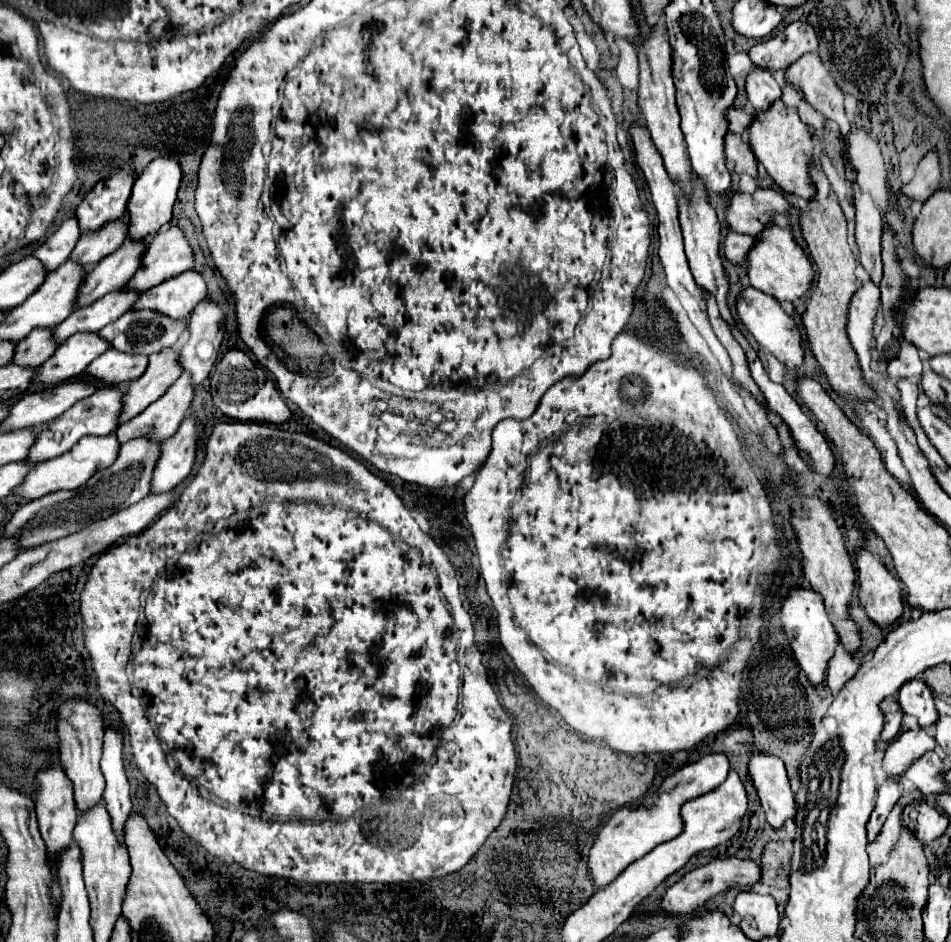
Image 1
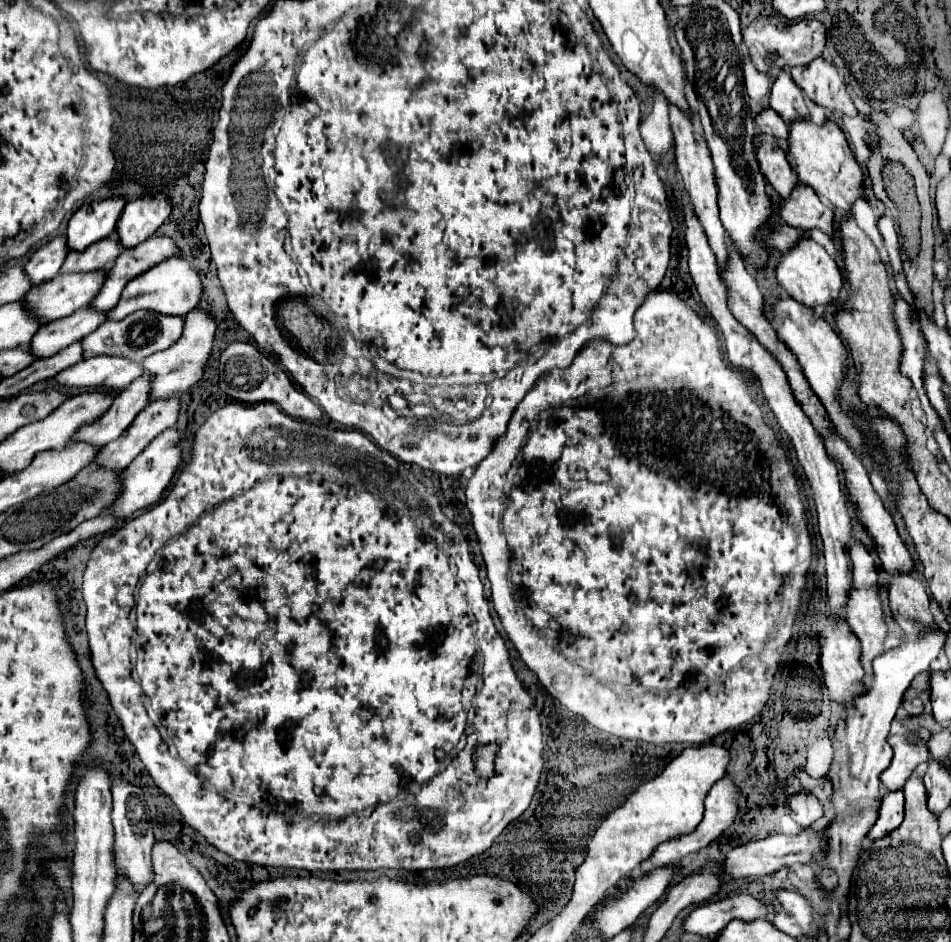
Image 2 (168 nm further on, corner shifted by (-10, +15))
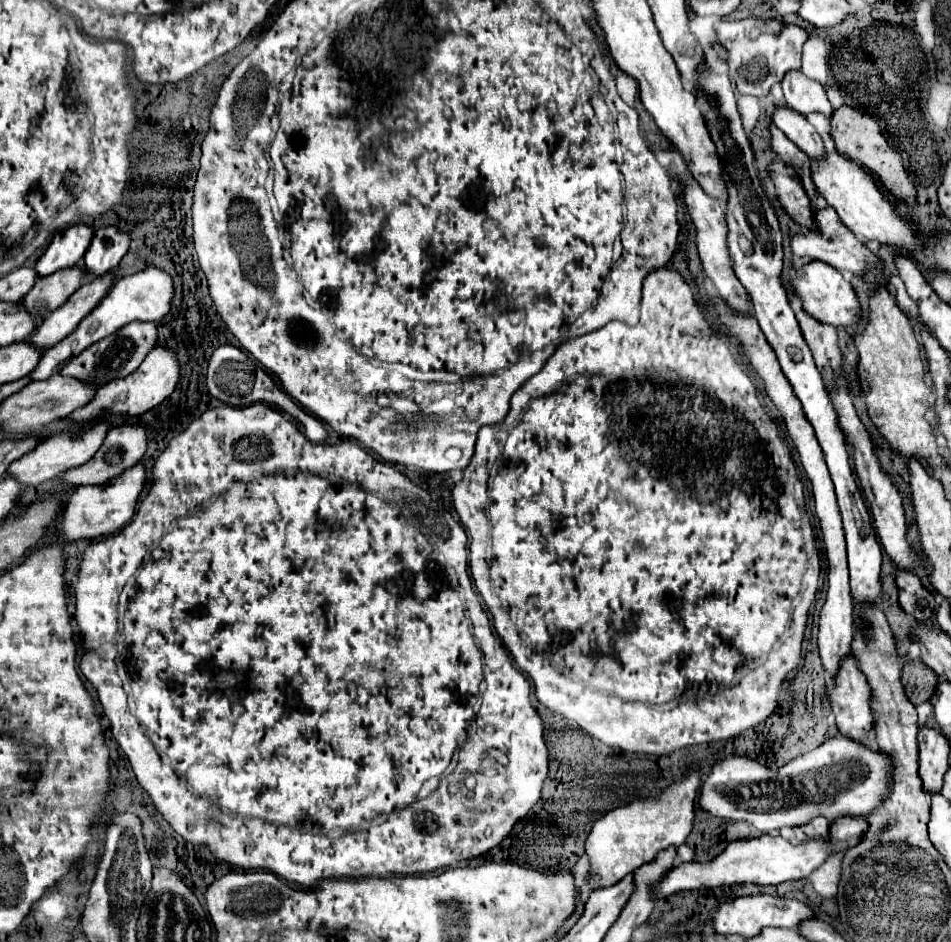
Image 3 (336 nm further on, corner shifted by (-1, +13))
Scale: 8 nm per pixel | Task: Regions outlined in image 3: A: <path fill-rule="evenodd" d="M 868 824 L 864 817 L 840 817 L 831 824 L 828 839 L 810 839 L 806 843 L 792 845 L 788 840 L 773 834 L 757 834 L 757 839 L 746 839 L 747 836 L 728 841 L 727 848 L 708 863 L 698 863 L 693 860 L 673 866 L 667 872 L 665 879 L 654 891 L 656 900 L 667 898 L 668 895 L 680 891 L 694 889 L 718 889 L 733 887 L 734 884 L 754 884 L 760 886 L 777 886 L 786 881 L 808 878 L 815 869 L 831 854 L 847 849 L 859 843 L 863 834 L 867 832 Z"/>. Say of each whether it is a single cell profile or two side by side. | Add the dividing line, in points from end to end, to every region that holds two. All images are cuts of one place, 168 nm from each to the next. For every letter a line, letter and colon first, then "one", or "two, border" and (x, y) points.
A: one

